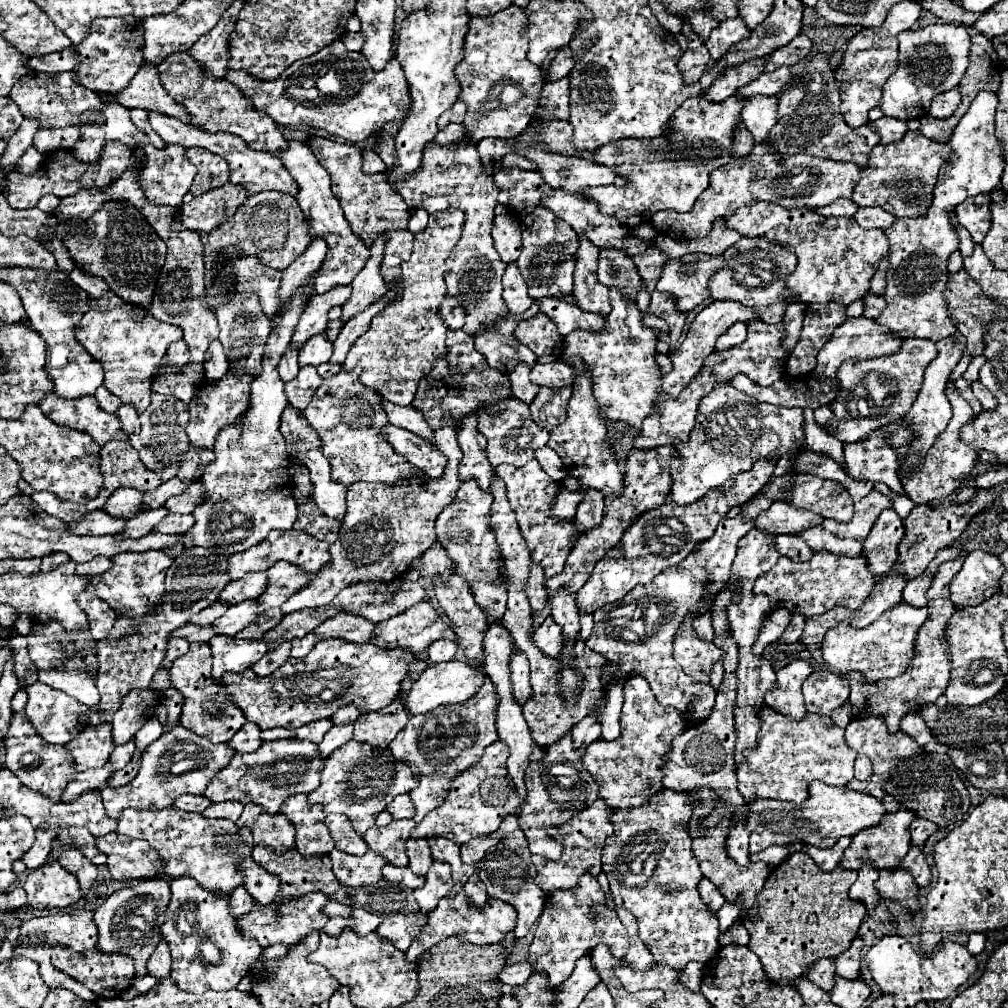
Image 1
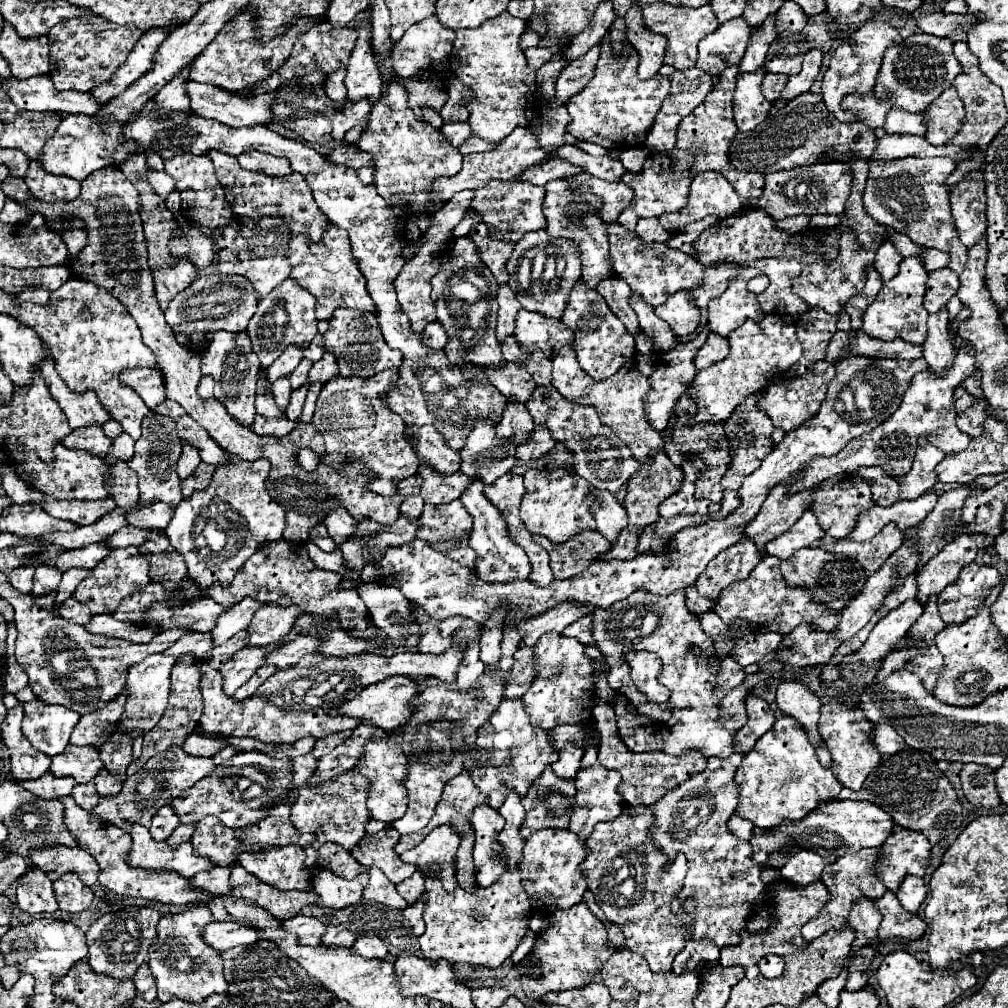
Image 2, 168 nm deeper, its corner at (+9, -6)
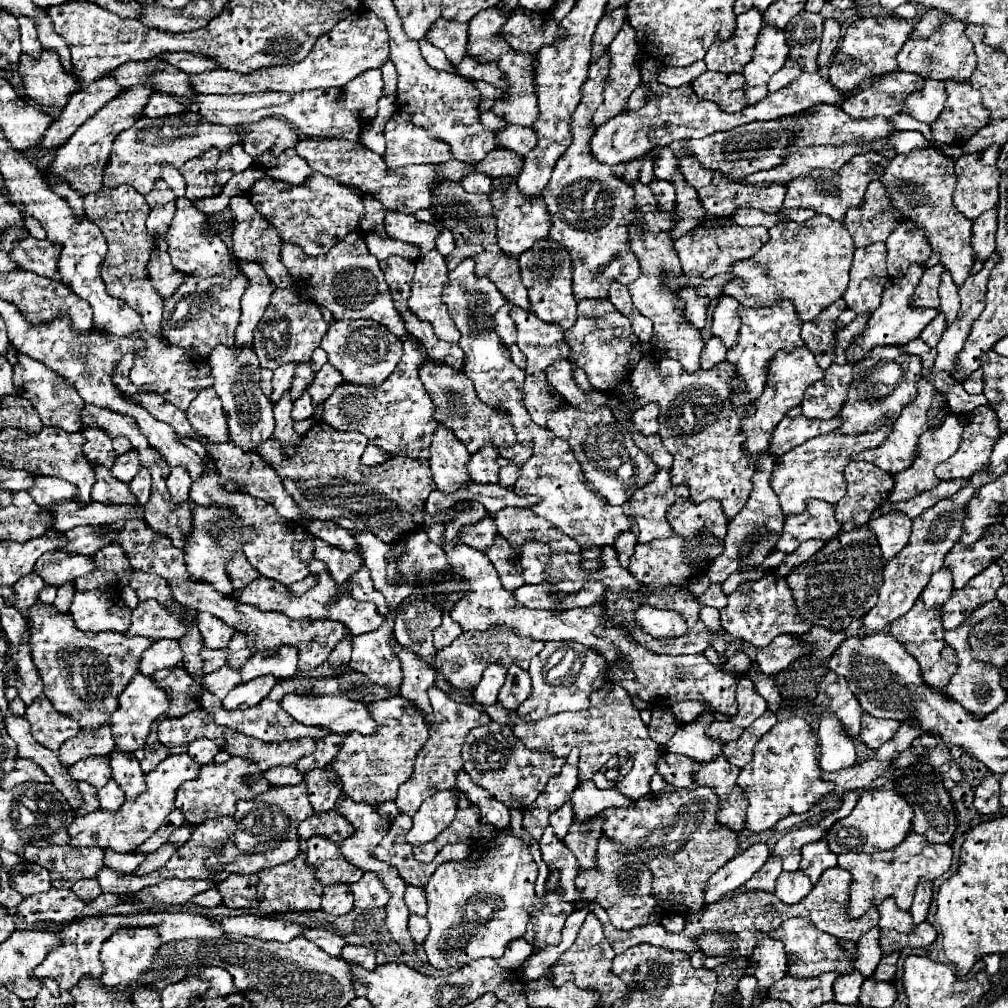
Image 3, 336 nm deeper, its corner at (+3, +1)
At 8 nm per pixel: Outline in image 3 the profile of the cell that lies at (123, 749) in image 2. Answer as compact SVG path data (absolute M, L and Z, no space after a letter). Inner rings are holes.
M113 751L111 753L111 769L113 769L115 783L125 791L127 801L137 799L147 789L145 779L143 779L143 771L141 771L139 761L135 759L133 753Z

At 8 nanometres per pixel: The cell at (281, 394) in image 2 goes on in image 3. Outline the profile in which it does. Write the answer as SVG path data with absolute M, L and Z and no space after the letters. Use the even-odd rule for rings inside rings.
M285 393L281 397L281 401L277 401L273 405L273 411L275 411L275 431L273 431L273 437L281 443L281 449L283 449L285 455L295 455L295 447L301 441L301 435L297 435L295 429L293 429L291 407L293 407L293 403L291 403L289 393Z

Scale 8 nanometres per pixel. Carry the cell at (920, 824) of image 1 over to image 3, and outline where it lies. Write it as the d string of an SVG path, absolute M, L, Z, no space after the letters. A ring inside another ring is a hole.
M909 833L903 843L889 851L879 851L873 855L867 853L845 853L839 855L839 867L847 869L851 873L851 887L849 887L849 903L847 903L847 917L859 919L863 917L871 907L881 905L887 897L895 897L895 903L901 911L909 911L915 887L919 879L935 881L945 871L949 871L953 859L953 851L949 845L931 845L923 835Z

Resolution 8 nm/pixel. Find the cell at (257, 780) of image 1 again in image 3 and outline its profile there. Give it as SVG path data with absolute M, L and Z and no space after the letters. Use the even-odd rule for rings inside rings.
M231 757L225 763L209 763L203 765L199 775L193 781L181 783L175 799L175 807L183 811L185 821L199 825L207 819L215 819L219 815L233 815L235 803L239 799L253 799L255 795L267 791L271 785L263 777L263 771L257 767L257 763L241 757Z

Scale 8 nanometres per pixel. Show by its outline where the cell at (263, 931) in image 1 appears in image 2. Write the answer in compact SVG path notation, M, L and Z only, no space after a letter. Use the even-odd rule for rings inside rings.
M211 922L203 934L205 942L217 950L249 946L257 942L257 930L239 922Z

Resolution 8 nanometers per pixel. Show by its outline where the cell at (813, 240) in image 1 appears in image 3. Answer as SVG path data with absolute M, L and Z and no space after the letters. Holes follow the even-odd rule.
M703 221L695 229L691 229L687 235L675 241L675 247L679 251L679 259L683 265L683 273L687 277L715 277L721 273L729 273L733 263L749 259L755 255L769 239L767 227L737 227L735 223L725 225L713 225L713 221Z

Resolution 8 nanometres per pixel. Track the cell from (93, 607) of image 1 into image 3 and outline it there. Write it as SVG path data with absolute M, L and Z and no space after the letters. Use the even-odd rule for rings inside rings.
M77 591L69 609L79 631L115 631L125 633L131 619L131 609L121 605L119 597L109 591Z

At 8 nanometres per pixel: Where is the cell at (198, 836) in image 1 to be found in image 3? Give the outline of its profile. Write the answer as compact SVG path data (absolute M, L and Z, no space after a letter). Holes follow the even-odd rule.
M107 849L105 851L105 857L103 857L103 865L109 867L109 869L115 869L119 873L133 873L141 861L143 861L145 855L141 853L127 853L127 855L117 855L115 851Z

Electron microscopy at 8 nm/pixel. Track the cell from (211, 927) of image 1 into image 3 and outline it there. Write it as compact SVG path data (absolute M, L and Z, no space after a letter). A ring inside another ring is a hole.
M205 967L201 973L191 971L191 975L197 975L205 981L209 981L211 989L205 995L205 999L213 999L213 997L227 997L233 993L233 977L221 969L221 967Z

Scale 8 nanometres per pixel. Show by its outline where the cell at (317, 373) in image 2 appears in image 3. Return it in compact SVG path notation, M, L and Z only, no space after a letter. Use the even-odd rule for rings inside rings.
M329 363L321 367L321 371L315 375L313 385L307 389L307 393L311 395L311 401L315 403L315 407L321 407L325 403L325 399L335 391L335 387L339 387L343 383L343 377L339 375L339 371L335 371Z

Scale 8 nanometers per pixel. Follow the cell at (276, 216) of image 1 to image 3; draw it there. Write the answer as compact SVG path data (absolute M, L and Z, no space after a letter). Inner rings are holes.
M239 261L239 267L249 277L249 287L241 299L239 329L235 329L235 347L251 347L255 327L263 317L263 311L267 309L267 303L271 299L271 293L275 291L275 285L269 281L269 277L265 275L259 263Z

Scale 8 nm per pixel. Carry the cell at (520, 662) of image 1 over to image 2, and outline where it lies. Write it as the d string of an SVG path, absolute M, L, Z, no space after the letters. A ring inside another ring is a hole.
M503 698L499 708L491 714L489 722L477 730L477 742L471 756L465 756L463 768L471 772L473 782L489 796L489 806L495 810L503 804L505 796L513 790L525 796L531 782L545 770L547 764L557 760L557 752L547 744L547 732L533 726L523 710L523 700ZM481 776L481 778L479 778Z

